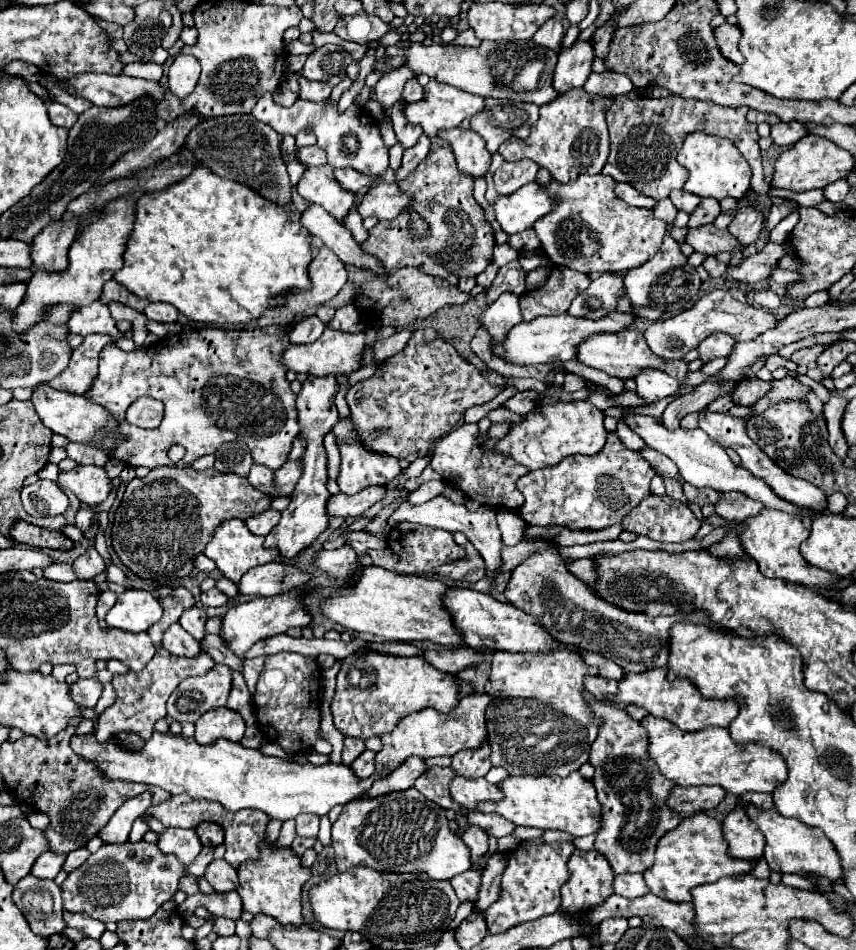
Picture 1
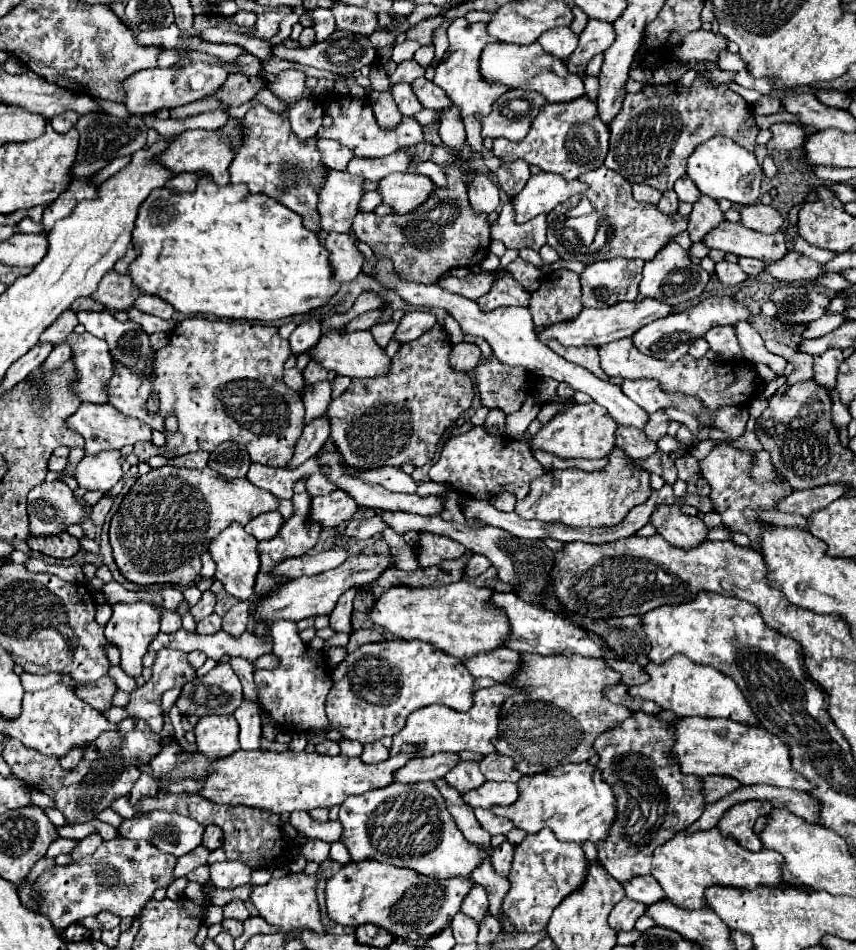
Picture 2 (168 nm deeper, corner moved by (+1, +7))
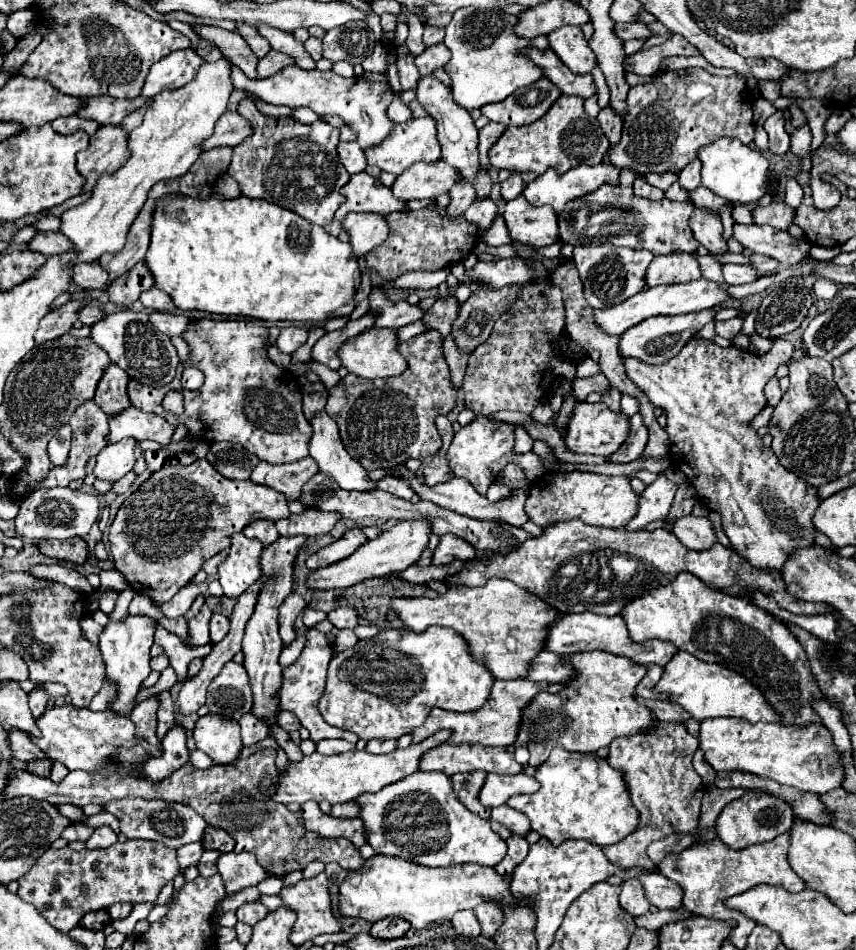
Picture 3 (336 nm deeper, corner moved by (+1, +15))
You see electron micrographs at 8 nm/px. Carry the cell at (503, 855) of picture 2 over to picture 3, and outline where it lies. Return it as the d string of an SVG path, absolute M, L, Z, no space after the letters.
M511 835L511 837L507 839L507 847L509 847L509 851L507 851L505 859L495 867L495 871L497 871L499 875L511 875L513 869L515 869L515 867L527 857L527 853L529 853L529 843L527 843L527 839L521 837L521 835Z

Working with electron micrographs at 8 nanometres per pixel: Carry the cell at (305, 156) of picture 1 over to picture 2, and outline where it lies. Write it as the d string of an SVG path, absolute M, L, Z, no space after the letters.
M319 139L317 147L321 149L321 159L325 161L325 165L329 169L341 169L343 171L353 157L353 153L347 147L343 147L331 139Z

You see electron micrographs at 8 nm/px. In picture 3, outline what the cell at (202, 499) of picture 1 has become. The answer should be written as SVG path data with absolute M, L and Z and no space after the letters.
M206 459L196 460L187 467L165 467L155 471L119 507L109 527L113 563L135 593L147 595L161 605L187 585L207 559L229 549L233 533L243 531L245 525L257 519L277 521L289 515L287 499L281 493L253 481L229 481Z

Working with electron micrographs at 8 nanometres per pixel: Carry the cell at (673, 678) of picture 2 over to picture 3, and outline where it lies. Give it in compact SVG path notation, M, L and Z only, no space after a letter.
M679 651L669 665L665 665L665 673L661 681L655 685L657 693L669 693L675 703L679 703L685 711L693 715L693 719L703 721L703 719L715 719L715 717L739 717L749 723L757 721L771 721L779 723L781 717L769 709L769 703L765 701L763 693L749 683L743 675L733 673L731 669L717 665L717 663L707 663L701 661L689 653Z

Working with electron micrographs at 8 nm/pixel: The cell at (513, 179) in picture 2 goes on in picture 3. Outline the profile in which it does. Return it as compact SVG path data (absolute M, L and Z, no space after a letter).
M513 173L507 181L501 183L501 197L503 197L505 201L509 201L509 199L517 197L517 195L521 193L521 189L523 189L521 175L519 175L519 173Z

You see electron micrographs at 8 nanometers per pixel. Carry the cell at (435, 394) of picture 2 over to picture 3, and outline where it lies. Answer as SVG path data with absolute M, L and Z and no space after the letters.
M431 329L407 343L399 343L399 353L407 357L409 363L401 377L365 381L349 373L339 385L329 389L325 411L337 421L347 453L367 471L391 469L409 459L429 459L429 455L437 453L441 447L435 417L447 415L455 407L457 391L449 379L439 331Z

